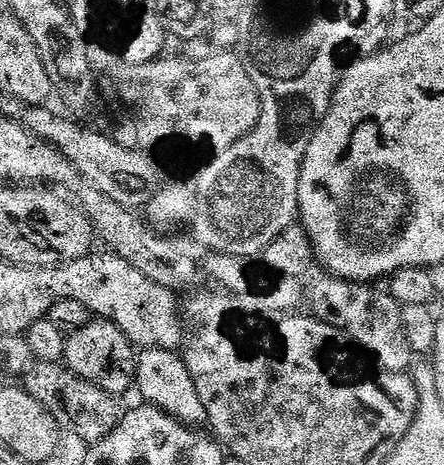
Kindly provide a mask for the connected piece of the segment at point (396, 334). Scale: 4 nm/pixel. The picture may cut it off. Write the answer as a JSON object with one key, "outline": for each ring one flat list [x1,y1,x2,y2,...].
{"outline":[[323,274,320,280,315,280,305,292,305,304,308,304,310,315,316,320,324,320,329,326,338,328,340,333,352,345,360,344,384,372,407,372,416,359,414,350,409,346,409,338,405,338,405,326,403,325,403,309,401,305,391,297,390,291,379,289,367,282,358,280,342,280,339,276]]}

